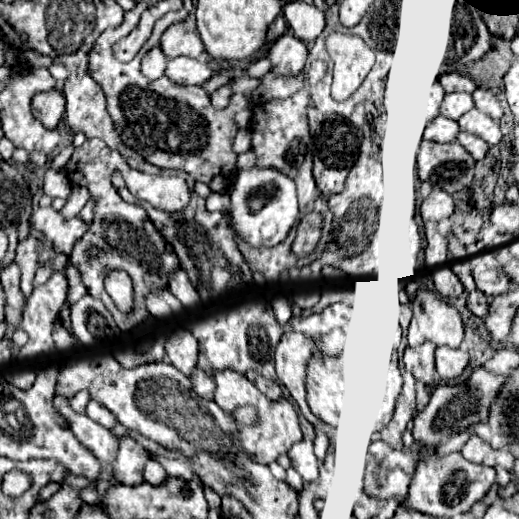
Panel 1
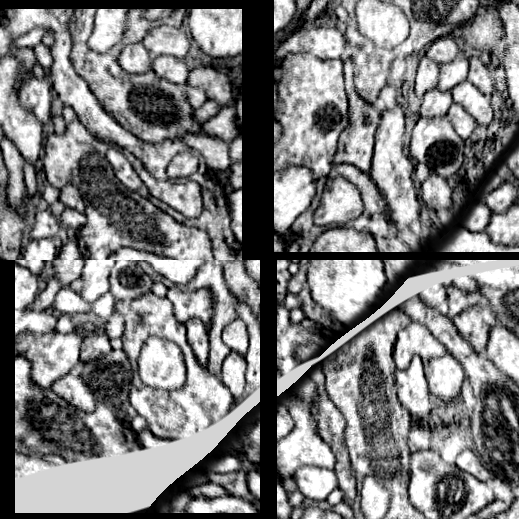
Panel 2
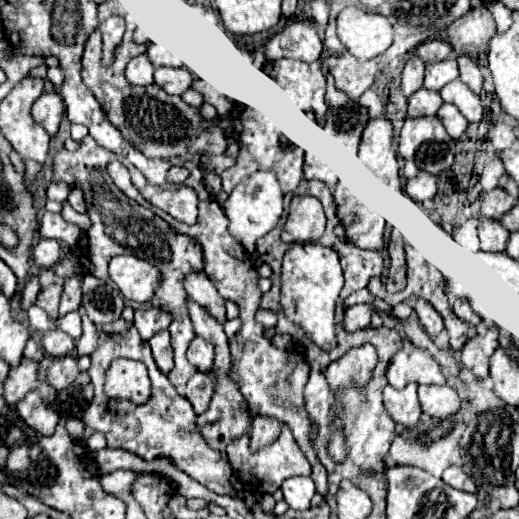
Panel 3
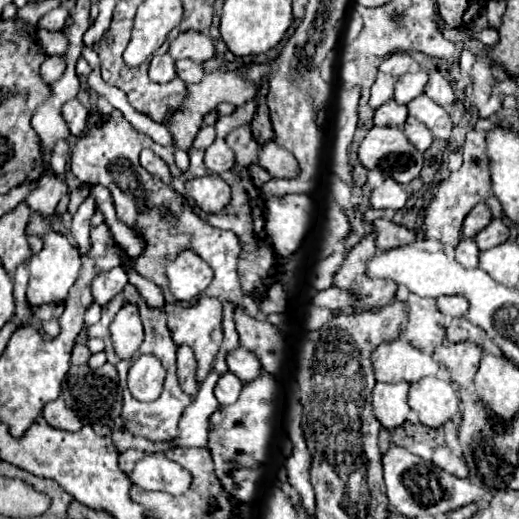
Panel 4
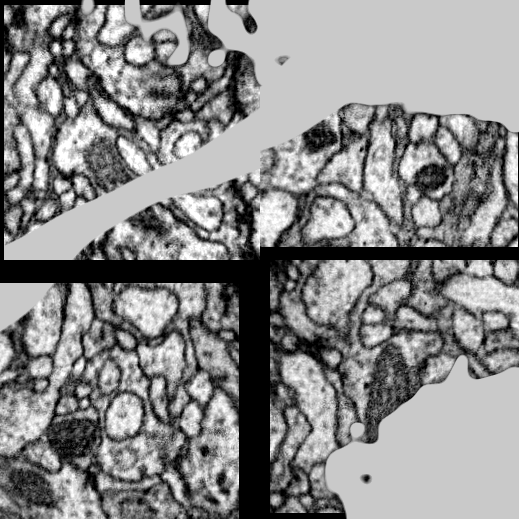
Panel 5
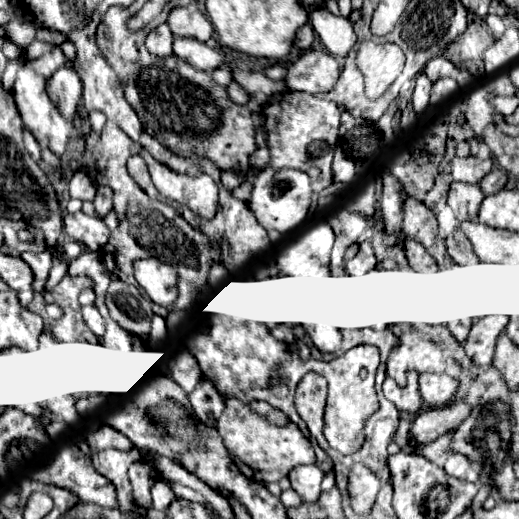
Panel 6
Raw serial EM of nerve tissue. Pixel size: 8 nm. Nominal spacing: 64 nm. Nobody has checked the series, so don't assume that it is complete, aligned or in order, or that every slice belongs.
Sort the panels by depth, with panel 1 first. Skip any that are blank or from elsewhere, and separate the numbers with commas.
1, 6, 3, 2, 5, 4

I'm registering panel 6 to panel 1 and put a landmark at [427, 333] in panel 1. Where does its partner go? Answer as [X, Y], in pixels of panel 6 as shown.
[409, 357]

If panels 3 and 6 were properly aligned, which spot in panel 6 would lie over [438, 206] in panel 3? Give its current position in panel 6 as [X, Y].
[408, 175]

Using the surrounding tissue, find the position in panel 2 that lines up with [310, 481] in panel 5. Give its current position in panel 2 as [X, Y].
[294, 476]

